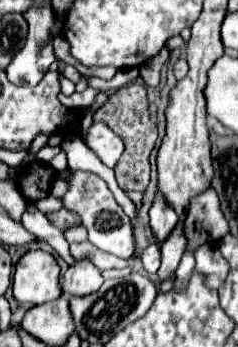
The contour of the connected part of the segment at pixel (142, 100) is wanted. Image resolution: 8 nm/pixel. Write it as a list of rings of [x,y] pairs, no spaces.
[[[128,83],[128,87],[122,87],[118,91],[114,91],[108,101],[94,113],[94,121],[106,123],[116,135],[122,137],[126,151],[122,153],[118,165],[116,165],[116,181],[120,185],[122,191],[144,191],[142,183],[150,181],[150,163],[148,157],[154,149],[156,137],[158,137],[158,129],[156,123],[150,117],[148,111],[148,99],[146,99],[146,87],[138,85],[138,83]]]

